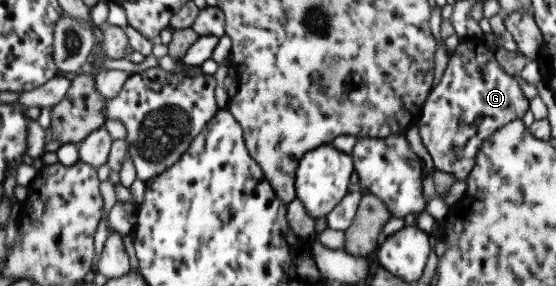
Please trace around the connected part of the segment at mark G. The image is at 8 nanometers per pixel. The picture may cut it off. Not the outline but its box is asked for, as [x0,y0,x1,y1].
[416,38,529,181]

